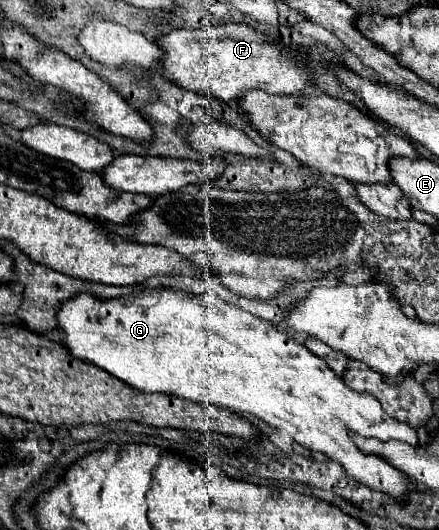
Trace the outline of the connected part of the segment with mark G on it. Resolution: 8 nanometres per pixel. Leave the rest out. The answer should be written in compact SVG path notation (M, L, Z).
M158 287L138 295L126 295L122 299L94 299L94 295L82 293L62 303L62 307L56 311L56 321L62 345L74 359L90 363L138 391L172 393L182 399L208 403L238 413L250 413L262 419L266 425L290 433L290 437L302 447L324 453L332 461L338 461L346 469L348 477L354 477L372 489L400 497L410 487L410 479L384 459L360 453L348 437L348 429L362 437L376 437L380 441L398 439L410 445L418 445L416 431L400 421L386 421L386 413L372 395L362 395L348 389L318 355L294 341L284 329L250 315L240 307L220 301L214 291L190 295L186 291Z

